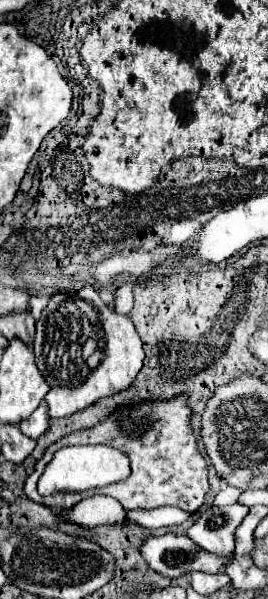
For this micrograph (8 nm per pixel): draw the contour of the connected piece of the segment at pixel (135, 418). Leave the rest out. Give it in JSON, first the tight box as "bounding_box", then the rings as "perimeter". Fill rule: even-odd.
{"bounding_box":[25,395,209,513],"perimeter":[[[175,395],[173,399],[165,401],[149,401],[139,403],[137,407],[117,407],[107,415],[101,423],[97,423],[91,429],[75,431],[73,435],[61,437],[57,443],[49,445],[43,453],[43,459],[35,463],[35,471],[25,479],[25,495],[37,503],[45,505],[57,505],[57,507],[71,507],[79,503],[85,497],[91,497],[95,493],[115,497],[125,511],[131,509],[155,509],[173,505],[183,511],[195,513],[203,501],[205,493],[209,491],[207,481],[207,463],[199,451],[197,437],[191,427],[191,407],[187,405],[189,395]],[[65,445],[113,445],[131,461],[131,475],[121,481],[113,483],[109,487],[103,487],[99,491],[81,491],[81,493],[65,493],[65,495],[53,495],[53,497],[41,497],[37,493],[37,479],[43,473],[43,467],[51,461],[53,453]]]}

